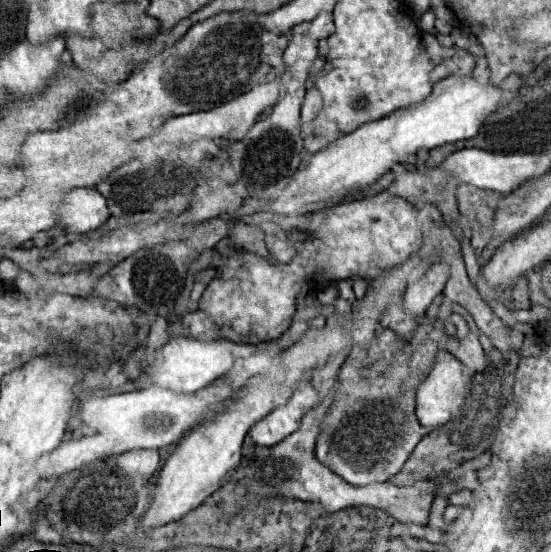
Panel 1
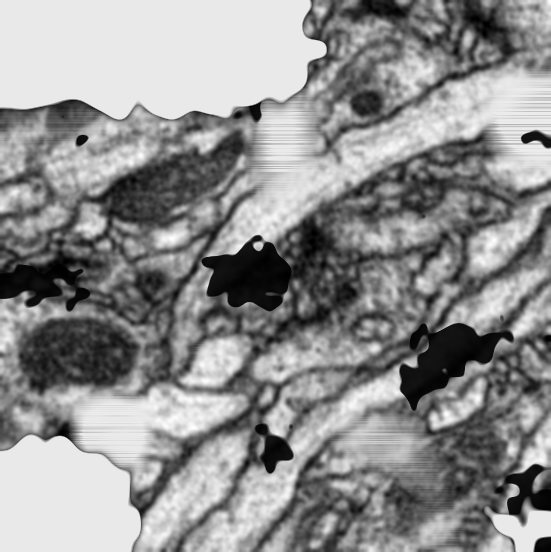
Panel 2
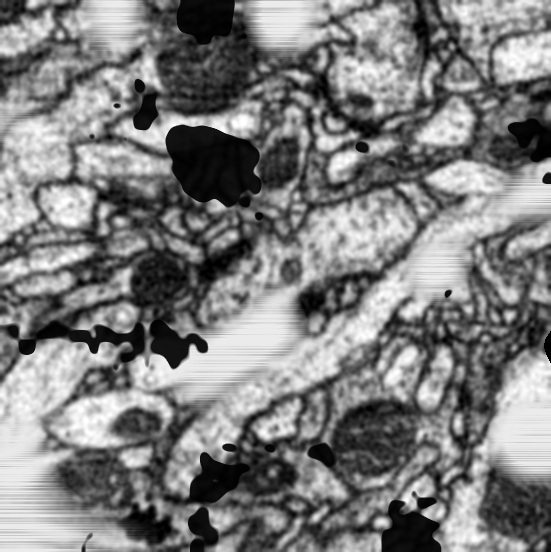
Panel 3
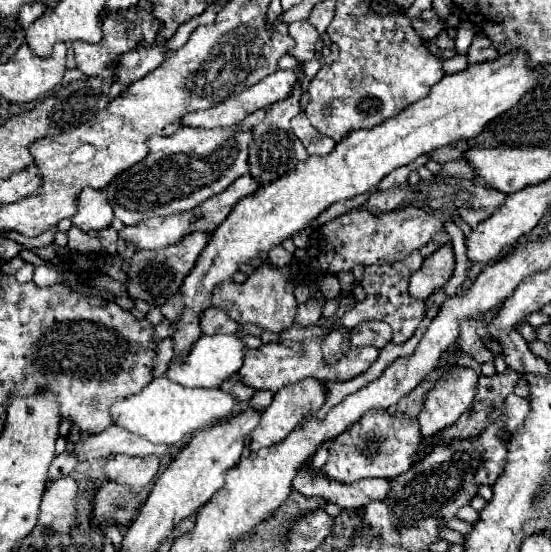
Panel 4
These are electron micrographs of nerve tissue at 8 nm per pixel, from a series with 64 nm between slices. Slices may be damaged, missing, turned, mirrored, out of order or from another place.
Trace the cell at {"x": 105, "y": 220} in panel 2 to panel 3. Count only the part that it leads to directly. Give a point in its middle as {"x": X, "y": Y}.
{"x": 67, "y": 207}

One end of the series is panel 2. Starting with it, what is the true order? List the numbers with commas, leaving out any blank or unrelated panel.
2, 4, 1, 3

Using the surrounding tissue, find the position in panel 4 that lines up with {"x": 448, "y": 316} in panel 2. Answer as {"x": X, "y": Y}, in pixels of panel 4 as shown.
{"x": 442, "y": 311}

